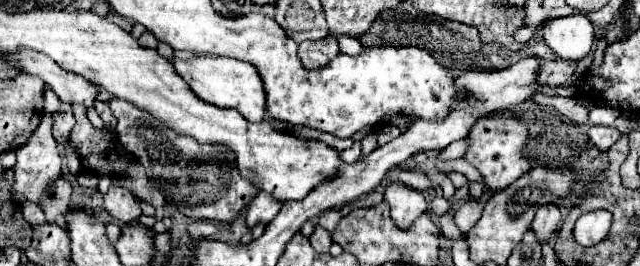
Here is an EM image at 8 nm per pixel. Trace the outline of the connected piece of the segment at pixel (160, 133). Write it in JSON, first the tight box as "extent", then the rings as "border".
{"extent":[109,99,259,223],"border":[[[123,99],[109,101],[109,107],[119,119],[115,127],[117,141],[145,167],[147,177],[159,183],[155,187],[165,197],[165,203],[173,205],[183,215],[191,219],[231,223],[235,215],[257,197],[259,191],[255,191],[255,185],[247,183],[247,179],[239,175],[235,153],[229,147],[203,145],[187,135],[179,135],[173,129],[167,129],[165,123],[157,121],[151,113],[141,111]]]}

